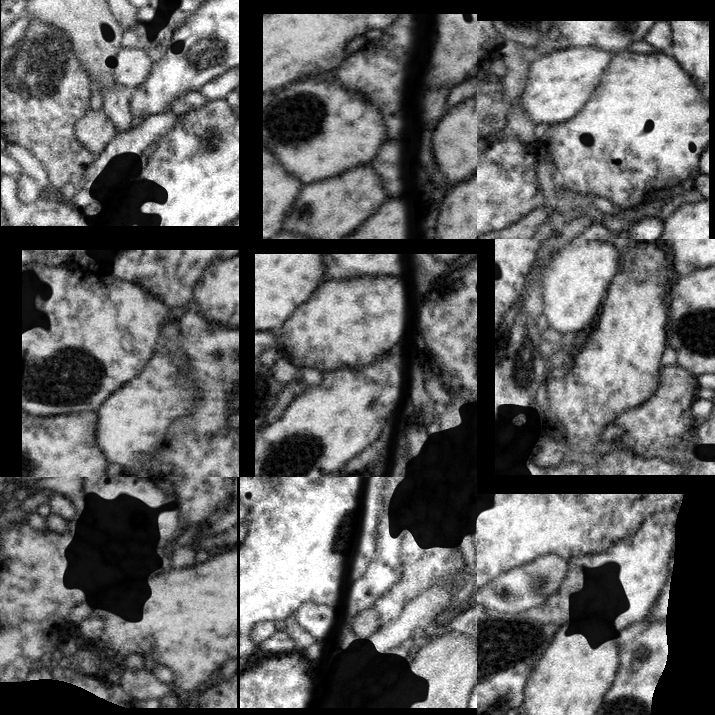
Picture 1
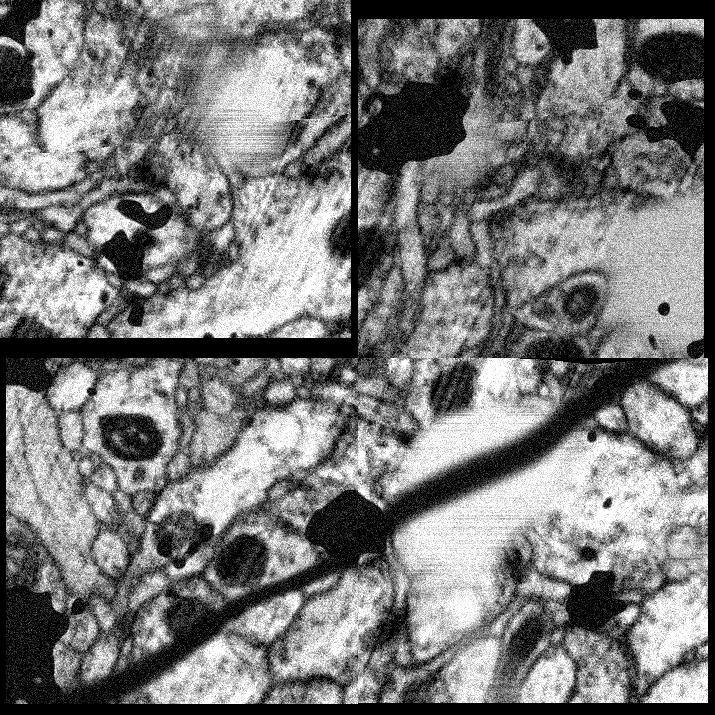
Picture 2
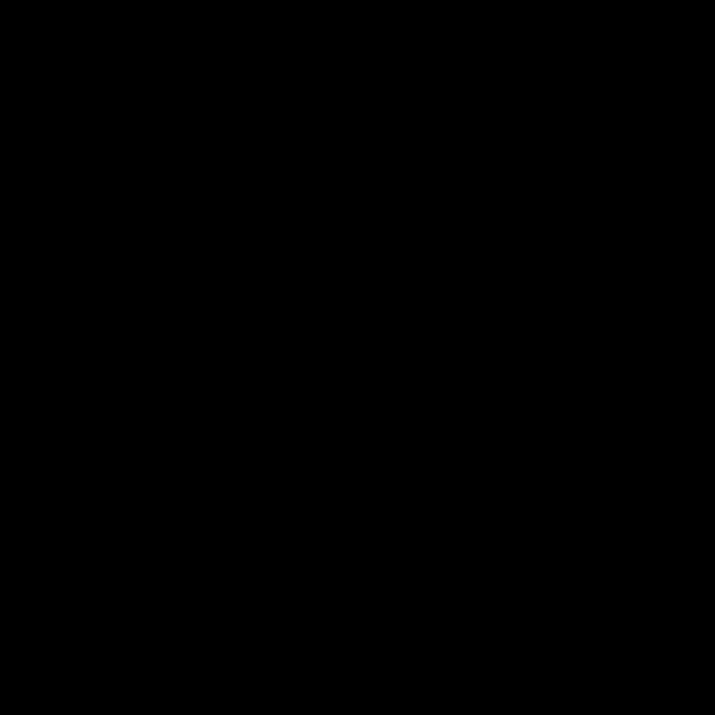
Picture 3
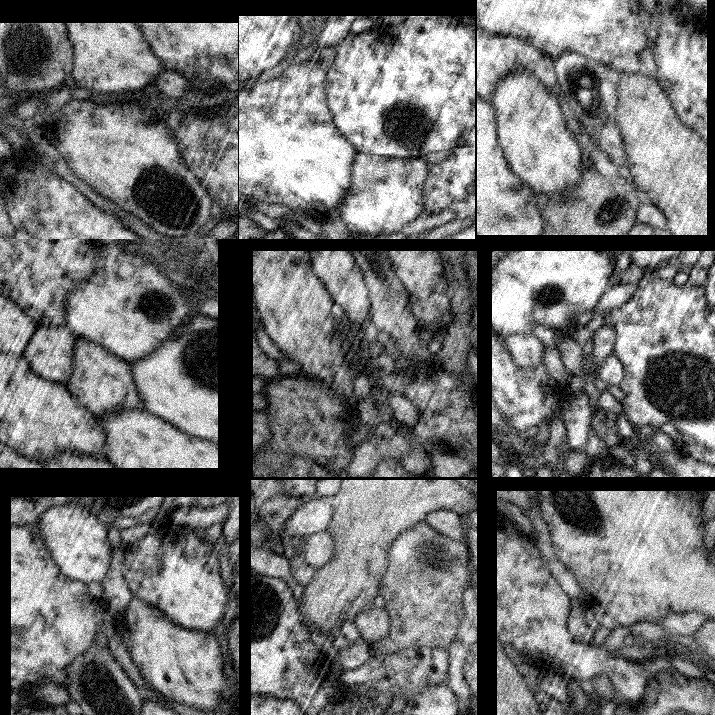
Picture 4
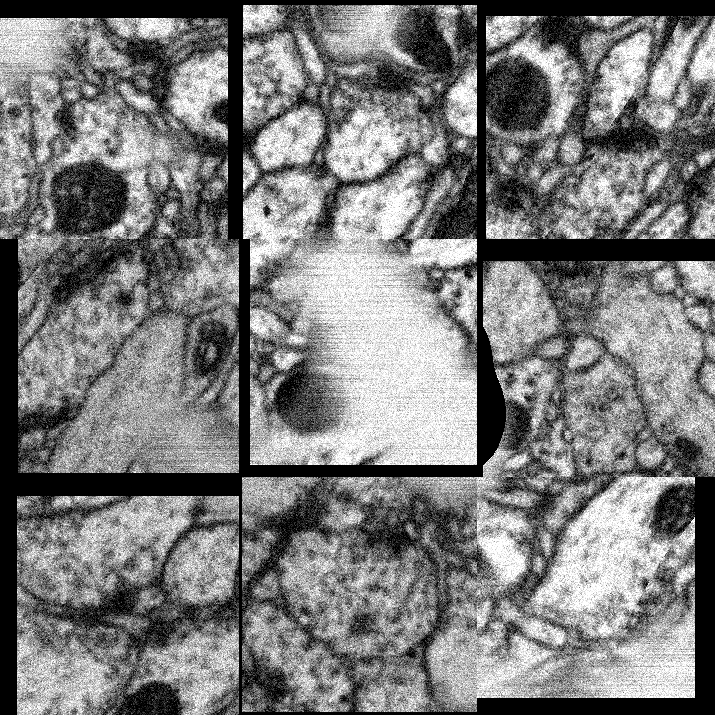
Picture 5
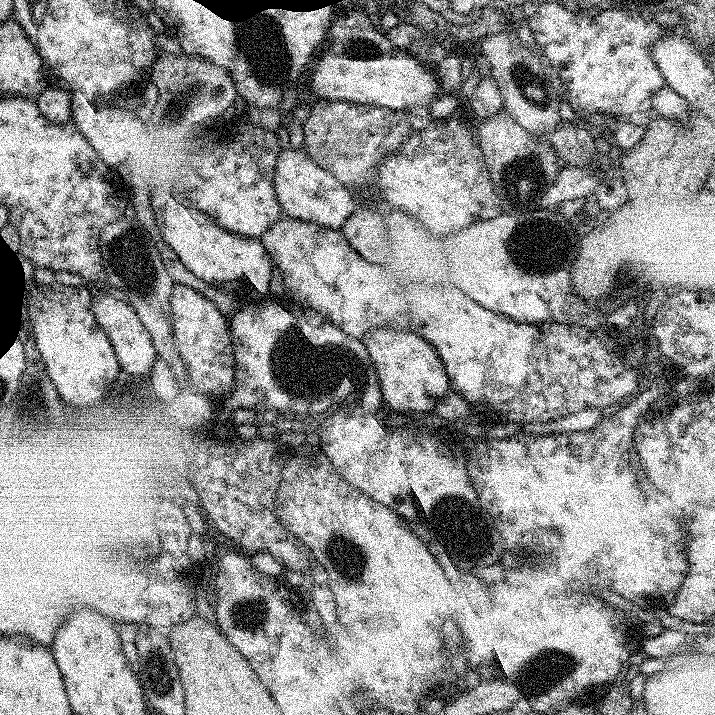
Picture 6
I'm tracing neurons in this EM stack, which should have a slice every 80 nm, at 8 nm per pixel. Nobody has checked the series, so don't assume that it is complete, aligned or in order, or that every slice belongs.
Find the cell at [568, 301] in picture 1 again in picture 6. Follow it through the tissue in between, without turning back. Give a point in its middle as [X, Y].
[130, 342]

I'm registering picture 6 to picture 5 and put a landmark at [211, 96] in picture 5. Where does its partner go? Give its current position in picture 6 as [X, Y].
[584, 645]

